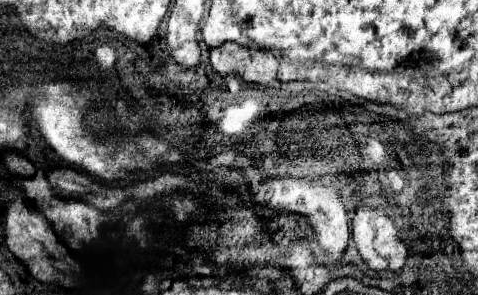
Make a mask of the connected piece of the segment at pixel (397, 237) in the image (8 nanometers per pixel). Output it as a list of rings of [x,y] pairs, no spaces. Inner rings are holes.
[[[361,206],[357,208],[357,216],[353,220],[351,226],[353,232],[353,242],[359,250],[361,260],[367,264],[367,268],[371,268],[373,272],[401,272],[405,266],[405,258],[407,258],[407,246],[401,242],[401,234],[397,224],[385,216],[383,208],[367,208]]]

